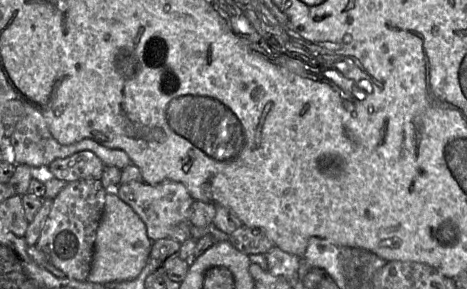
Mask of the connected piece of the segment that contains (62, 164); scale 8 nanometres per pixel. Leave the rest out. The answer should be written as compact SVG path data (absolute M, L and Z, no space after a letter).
M84 150L54 160L48 169L54 177L69 183L85 178L100 180L104 167L103 162L92 151Z

